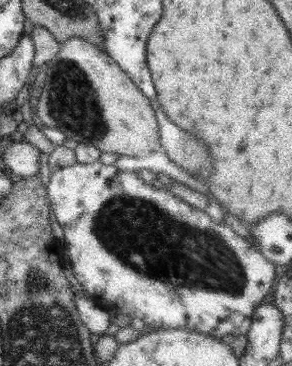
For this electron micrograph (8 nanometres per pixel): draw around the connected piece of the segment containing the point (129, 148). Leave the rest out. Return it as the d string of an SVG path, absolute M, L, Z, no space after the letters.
M79 37L61 43L56 57L48 64L46 80L37 103L37 117L44 126L61 131L78 144L91 145L102 153L115 153L136 158L159 147L159 124L147 96L127 77L104 49Z

